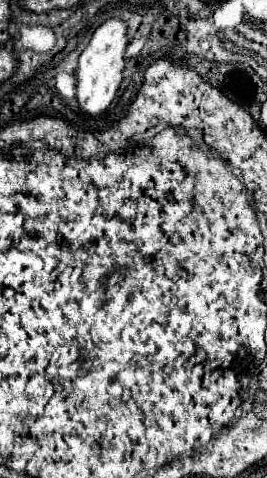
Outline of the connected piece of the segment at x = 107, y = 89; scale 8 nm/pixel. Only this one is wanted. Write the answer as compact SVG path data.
M107 19L103 25L99 25L85 47L85 51L79 57L79 67L75 71L77 77L77 103L81 111L87 115L101 115L107 111L111 101L115 99L115 93L119 89L119 83L123 79L125 69L125 49L127 49L127 25L119 19Z

